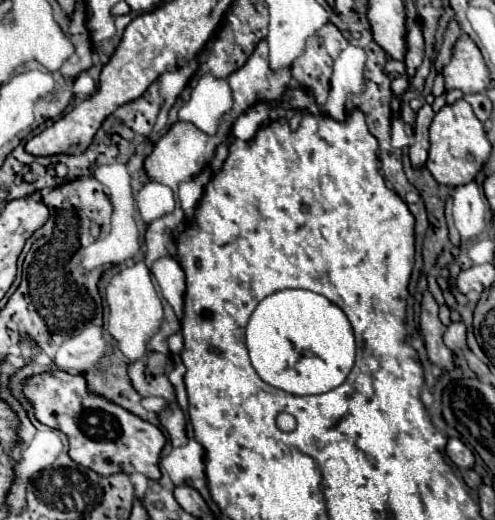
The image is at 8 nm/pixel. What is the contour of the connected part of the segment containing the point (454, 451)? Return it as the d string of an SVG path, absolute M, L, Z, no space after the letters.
M449 439L445 451L447 451L449 459L451 459L457 467L461 467L461 469L473 469L475 457L473 457L473 453L471 453L459 439Z

